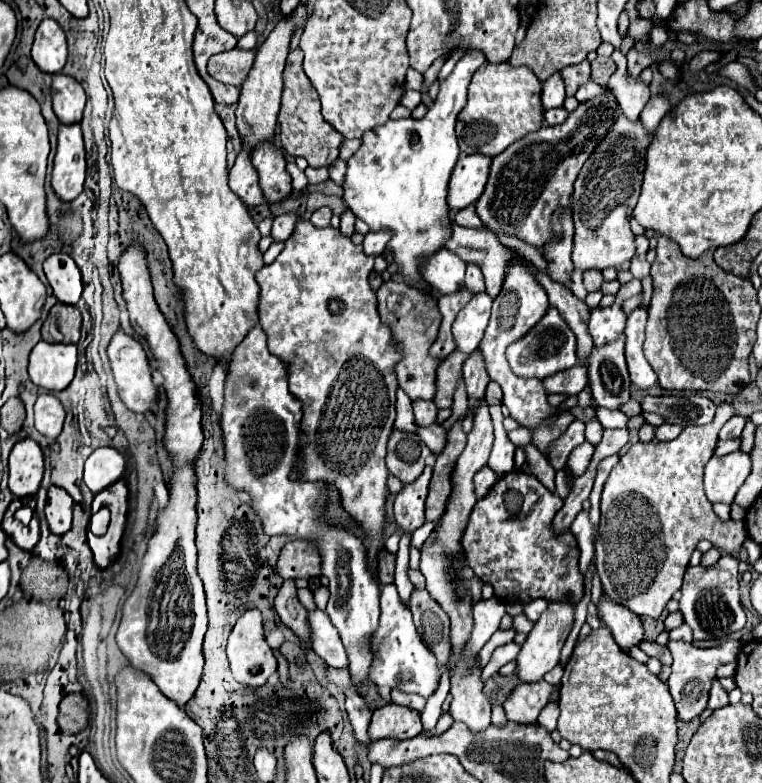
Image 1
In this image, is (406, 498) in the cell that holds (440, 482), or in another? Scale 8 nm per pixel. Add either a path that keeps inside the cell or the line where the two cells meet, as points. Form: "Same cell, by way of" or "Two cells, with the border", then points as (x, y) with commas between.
Two cells, with the border (426, 522), (426, 498), (428, 495), (429, 483), (432, 477), (432, 468)

